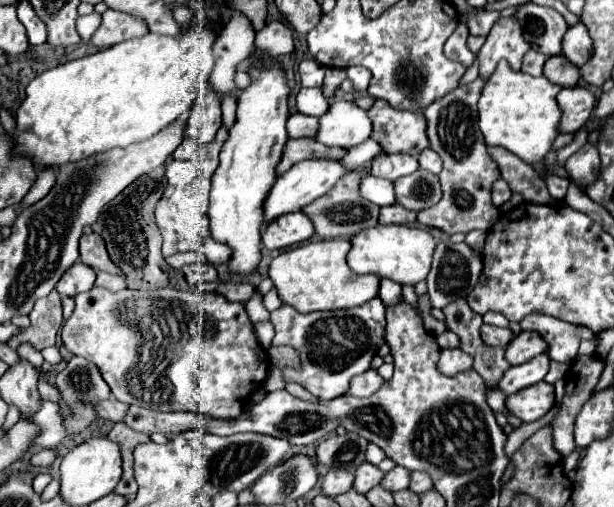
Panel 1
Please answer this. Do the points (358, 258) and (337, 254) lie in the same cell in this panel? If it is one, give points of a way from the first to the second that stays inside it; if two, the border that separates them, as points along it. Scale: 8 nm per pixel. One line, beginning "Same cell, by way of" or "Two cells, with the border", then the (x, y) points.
Two cells, with the border (350, 238), (352, 247), (349, 251), (349, 254), (347, 255), (347, 263), (349, 264), (349, 267), (359, 275), (371, 274), (380, 277), (380, 279)

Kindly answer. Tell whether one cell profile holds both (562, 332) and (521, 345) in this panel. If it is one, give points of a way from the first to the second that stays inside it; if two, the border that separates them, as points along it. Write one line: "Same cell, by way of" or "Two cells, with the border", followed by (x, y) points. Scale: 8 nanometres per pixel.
Two cells, with the border (522, 330), (531, 330), (539, 333), (539, 335), (541, 335), (541, 337), (543, 337), (543, 339), (547, 342), (547, 354)

